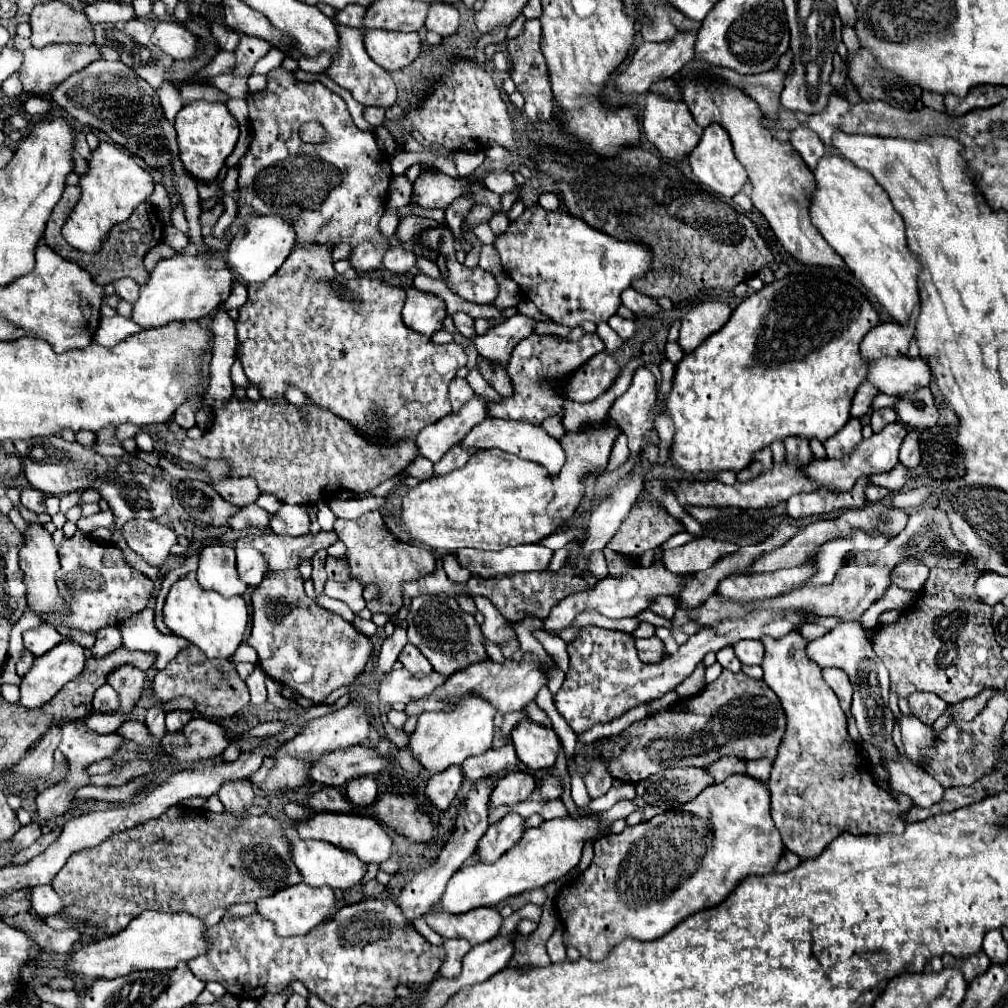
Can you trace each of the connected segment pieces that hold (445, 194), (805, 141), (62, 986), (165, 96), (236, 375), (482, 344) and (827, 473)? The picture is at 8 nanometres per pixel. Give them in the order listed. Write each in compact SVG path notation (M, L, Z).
M423 170L413 182L411 202L421 208L443 208L447 210L457 198L469 196L475 204L487 204L491 210L501 210L499 194L487 190L481 180L473 178L451 178L439 170Z
M797 128L789 134L789 142L793 144L793 148L801 154L801 158L805 160L805 164L813 170L817 160L825 154L825 146L819 140L817 134L813 134L807 128Z
M63 974L63 976L57 976L55 980L49 980L47 986L53 990L73 990L73 980Z
M163 82L161 88L157 90L159 98L161 98L161 106L165 110L165 116L169 122L175 120L177 112L183 108L183 102L181 102L181 96L177 92L177 88L171 84L171 82Z
M239 348L235 350L235 364L233 364L233 368L231 368L231 380L233 380L233 384L245 386L245 388L247 388L247 384L249 384L245 372L243 372L243 366L241 366L241 362L239 362Z
M515 314L509 320L487 330L483 336L477 336L471 342L483 358L487 358L495 364L507 366L507 362L511 358L511 350L517 346L517 342L531 336L533 324L535 324L533 318L523 316L523 314Z
M893 422L887 424L881 432L873 434L869 440L861 440L859 446L855 446L851 450L851 454L843 456L841 460L815 460L811 466L805 468L805 474L813 480L817 480L823 488L831 488L831 490L851 490L851 486L855 484L855 480L863 478L863 476L871 476L871 474L881 474L887 470L893 470L897 464L897 454L899 454L899 446L903 442L903 438L907 436L907 426L903 422Z

